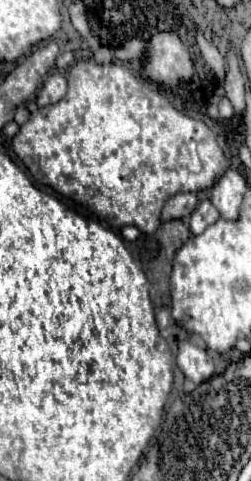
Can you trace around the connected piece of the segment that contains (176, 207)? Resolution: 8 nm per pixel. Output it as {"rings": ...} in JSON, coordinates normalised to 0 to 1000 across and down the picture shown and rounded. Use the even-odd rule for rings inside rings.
{"rings":[[[781,399],[685,407],[645,432],[645,462],[693,457],[693,453],[749,453],[773,441],[781,424],[789,424],[789,403]]]}

